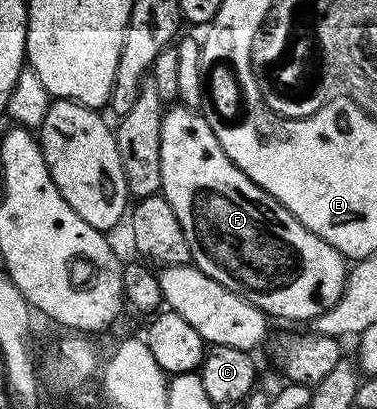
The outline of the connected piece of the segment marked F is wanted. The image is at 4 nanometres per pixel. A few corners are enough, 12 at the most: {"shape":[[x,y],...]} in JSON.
{"shape":[[164,111],[161,195],[194,267],[311,322],[348,261]]}

